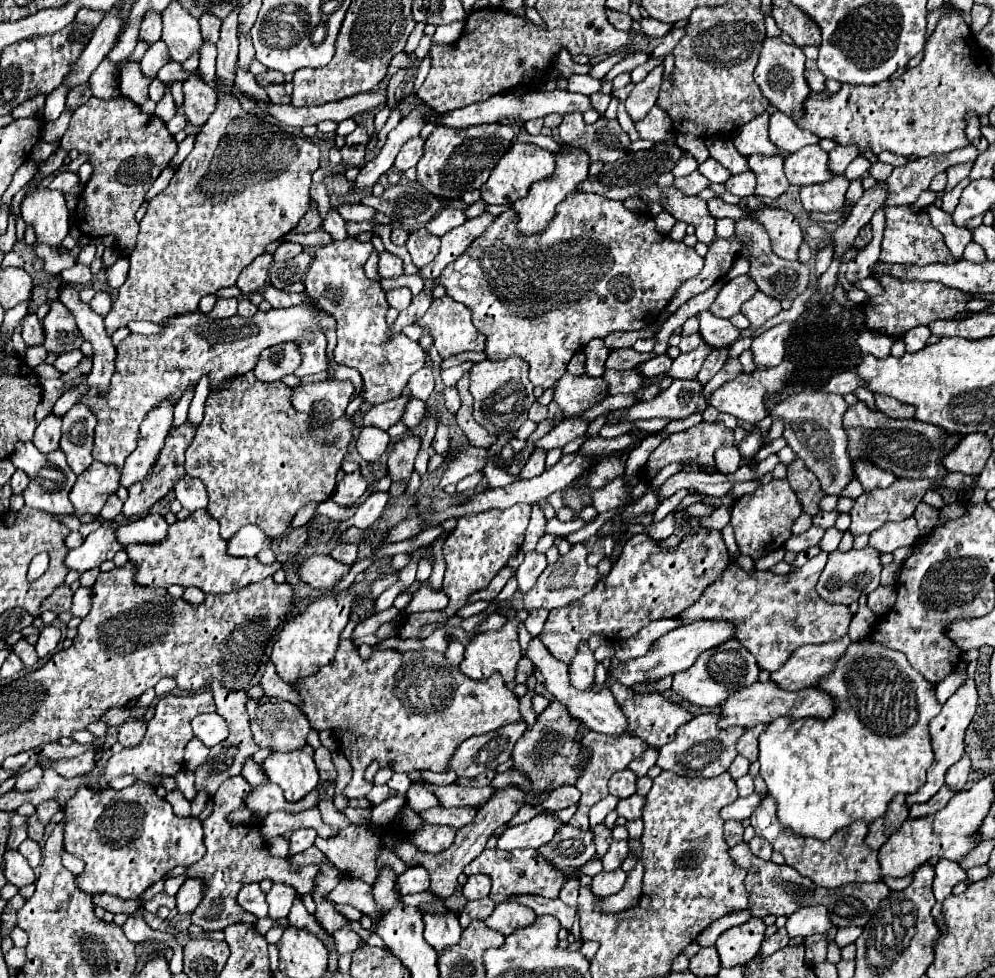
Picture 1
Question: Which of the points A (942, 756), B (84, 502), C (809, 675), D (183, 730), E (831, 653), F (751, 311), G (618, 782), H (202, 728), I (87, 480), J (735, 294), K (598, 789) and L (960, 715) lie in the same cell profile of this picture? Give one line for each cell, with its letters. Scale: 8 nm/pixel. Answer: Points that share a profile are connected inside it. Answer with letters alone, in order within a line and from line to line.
A L
B I
C E
D
F
G
H
J
K

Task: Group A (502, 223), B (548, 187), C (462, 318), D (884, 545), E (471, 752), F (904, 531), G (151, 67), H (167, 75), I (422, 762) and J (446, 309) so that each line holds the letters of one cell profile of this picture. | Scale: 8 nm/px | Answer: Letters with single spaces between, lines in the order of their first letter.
A
B
C J
D F
E
G
H
I

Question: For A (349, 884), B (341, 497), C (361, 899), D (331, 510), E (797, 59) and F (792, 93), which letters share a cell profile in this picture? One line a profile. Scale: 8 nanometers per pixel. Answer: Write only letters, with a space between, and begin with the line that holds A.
A C
B
D
E F

